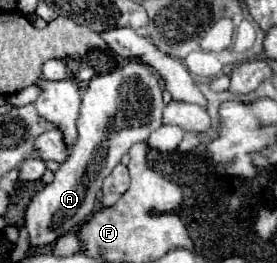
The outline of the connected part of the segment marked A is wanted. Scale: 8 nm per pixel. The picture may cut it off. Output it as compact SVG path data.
M132 59L106 75L92 77L80 105L76 147L56 171L54 181L40 189L26 209L26 229L32 247L48 245L60 235L78 229L80 223L94 213L96 193L104 177L120 163L122 155L128 153L132 145L144 141L162 125L162 109L164 101L158 77L152 67L140 59Z

